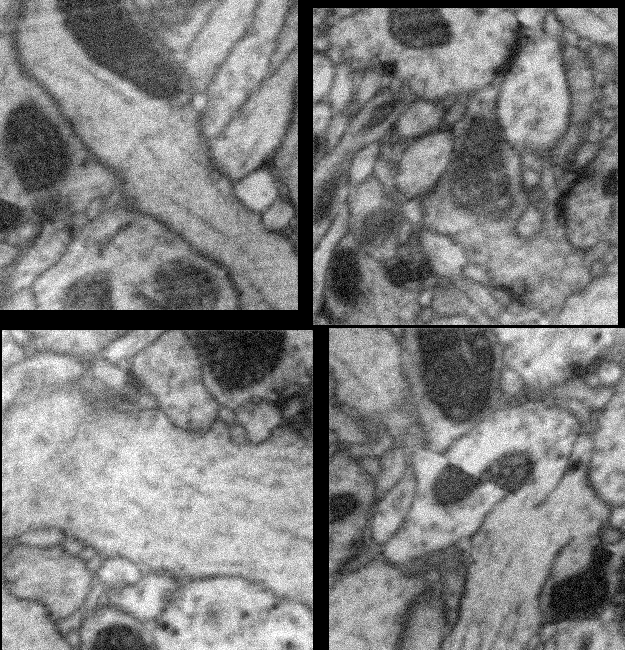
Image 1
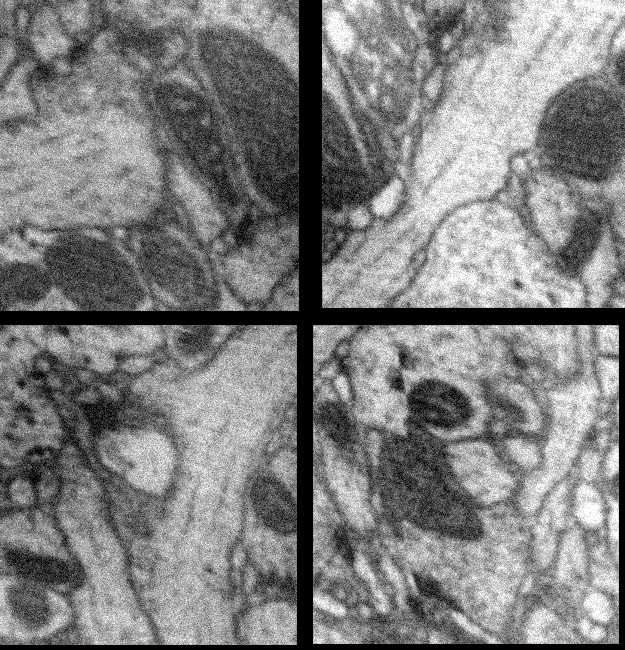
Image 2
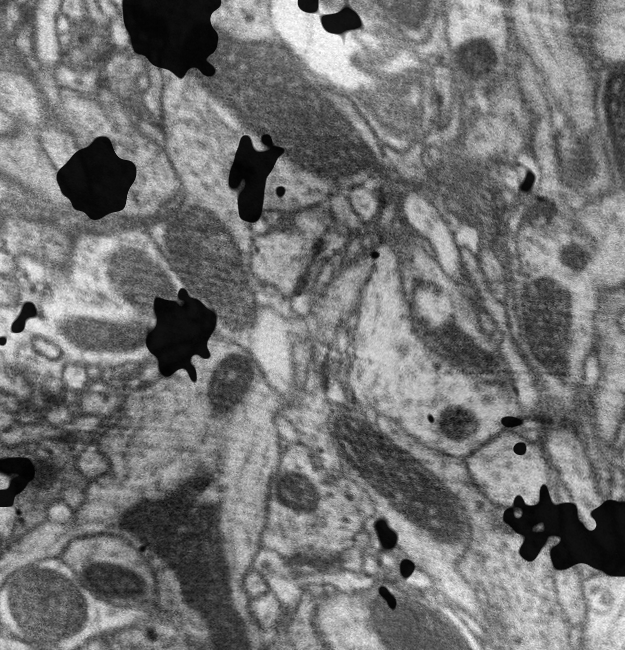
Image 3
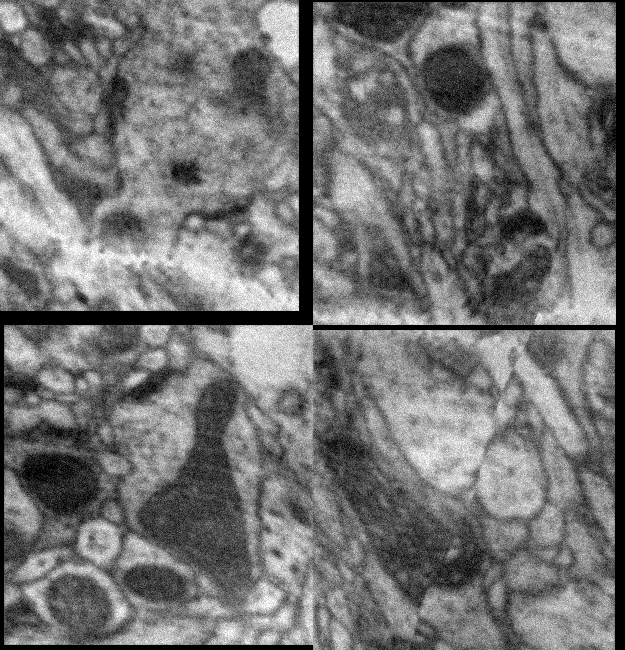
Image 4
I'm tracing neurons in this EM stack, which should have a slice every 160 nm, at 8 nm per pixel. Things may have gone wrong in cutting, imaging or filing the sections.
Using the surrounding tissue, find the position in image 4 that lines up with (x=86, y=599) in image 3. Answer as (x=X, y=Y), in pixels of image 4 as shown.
(x=113, y=599)

